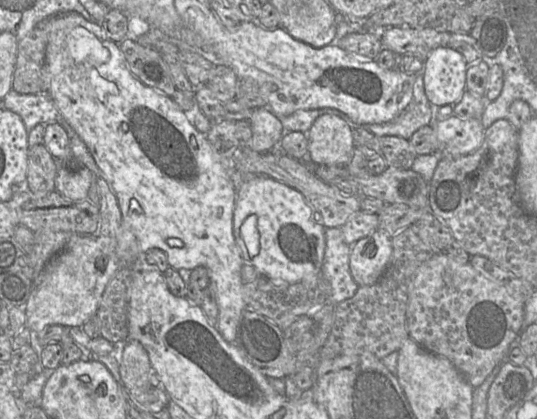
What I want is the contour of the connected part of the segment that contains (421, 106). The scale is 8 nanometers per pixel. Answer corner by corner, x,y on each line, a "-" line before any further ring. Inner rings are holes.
423,63
421,69
414,73
416,79
411,101
395,119
385,123
356,125
362,126
377,137
398,136
406,140
409,140
419,128
429,125
431,109
424,89
424,73
425,64

